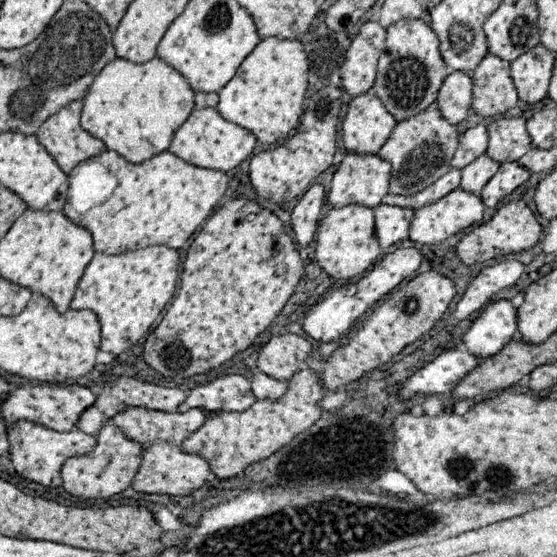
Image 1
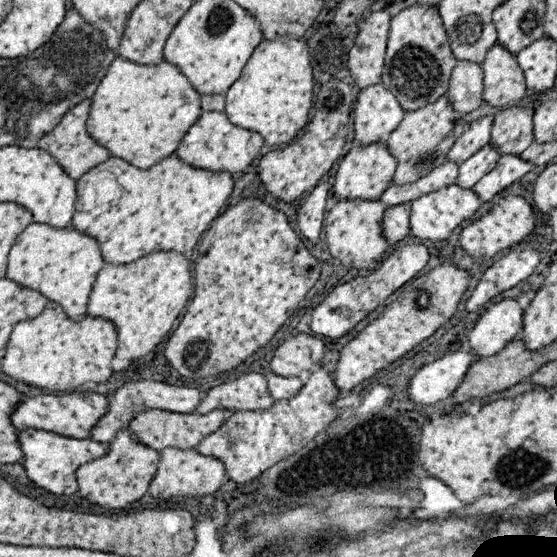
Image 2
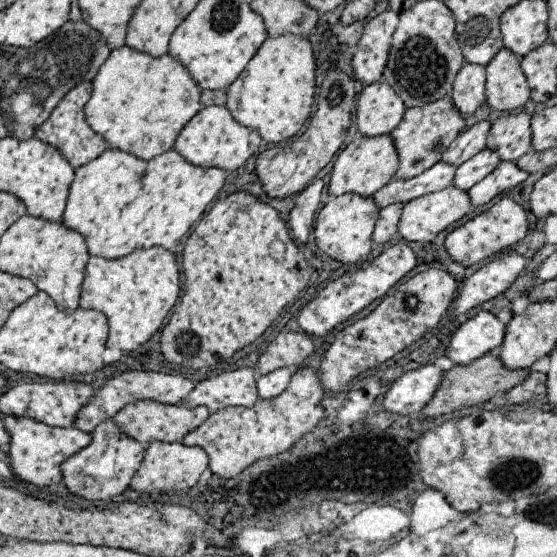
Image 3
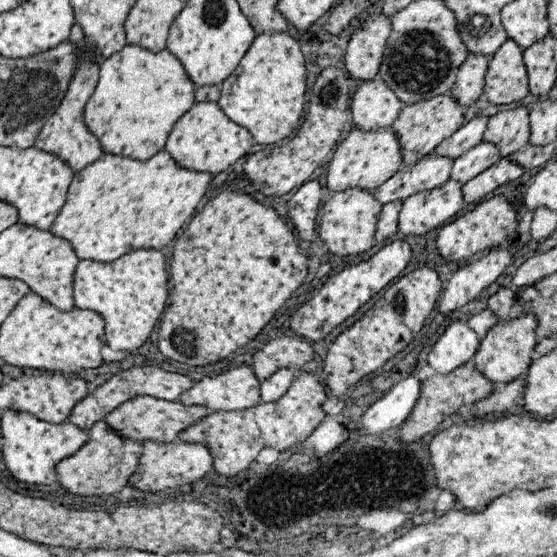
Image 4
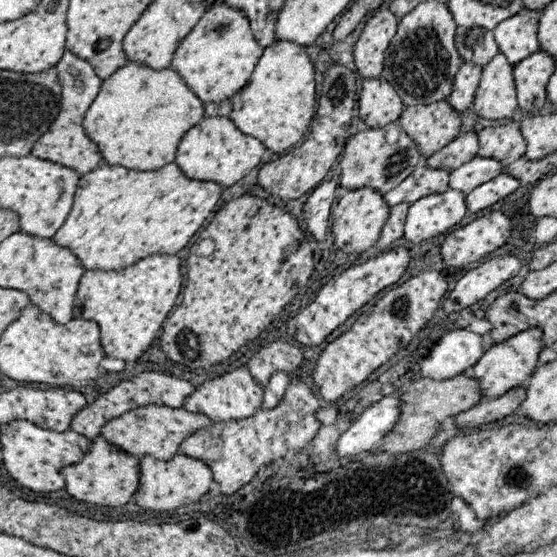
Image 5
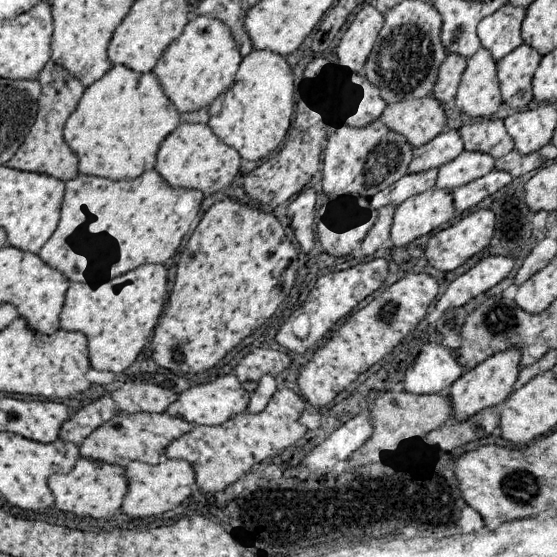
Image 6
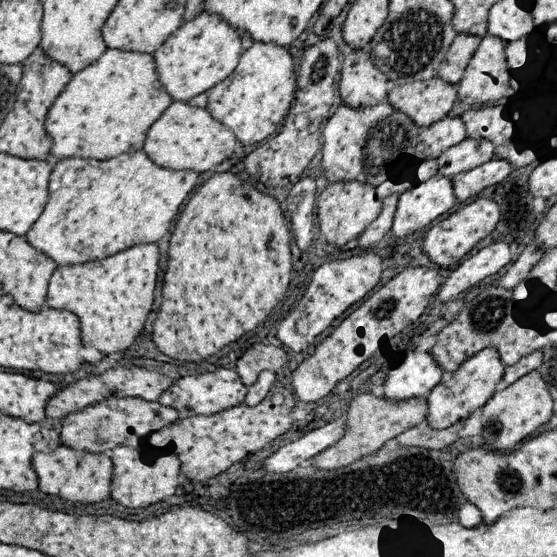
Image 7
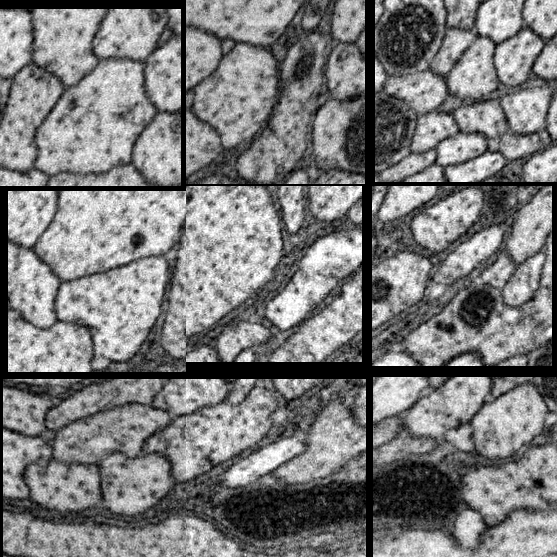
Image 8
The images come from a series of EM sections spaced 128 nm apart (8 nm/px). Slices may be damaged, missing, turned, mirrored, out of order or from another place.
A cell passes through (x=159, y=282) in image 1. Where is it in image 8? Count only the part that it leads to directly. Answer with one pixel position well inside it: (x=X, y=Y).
(x=119, y=307)

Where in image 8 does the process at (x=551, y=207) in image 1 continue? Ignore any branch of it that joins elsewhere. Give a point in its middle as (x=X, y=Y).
(x=548, y=167)

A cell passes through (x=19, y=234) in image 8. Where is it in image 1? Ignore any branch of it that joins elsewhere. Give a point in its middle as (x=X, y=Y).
(x=14, y=161)

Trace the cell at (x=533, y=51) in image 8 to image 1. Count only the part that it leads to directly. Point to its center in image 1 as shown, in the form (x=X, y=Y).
(x=531, y=74)

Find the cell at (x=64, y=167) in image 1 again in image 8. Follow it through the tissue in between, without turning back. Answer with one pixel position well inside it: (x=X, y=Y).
(x=33, y=93)

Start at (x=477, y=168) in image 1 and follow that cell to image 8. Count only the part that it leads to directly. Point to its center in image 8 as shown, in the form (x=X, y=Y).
(x=463, y=148)

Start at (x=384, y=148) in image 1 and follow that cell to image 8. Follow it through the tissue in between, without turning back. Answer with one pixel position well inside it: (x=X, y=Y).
(x=424, y=92)

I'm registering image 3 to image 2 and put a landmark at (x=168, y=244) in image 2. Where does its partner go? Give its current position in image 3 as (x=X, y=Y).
(x=165, y=237)

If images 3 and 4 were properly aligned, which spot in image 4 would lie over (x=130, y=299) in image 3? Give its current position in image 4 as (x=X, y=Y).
(x=129, y=299)

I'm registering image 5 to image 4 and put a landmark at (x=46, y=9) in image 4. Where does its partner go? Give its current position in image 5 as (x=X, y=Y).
(x=44, y=23)

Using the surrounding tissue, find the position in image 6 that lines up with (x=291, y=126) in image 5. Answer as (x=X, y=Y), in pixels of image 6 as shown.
(x=279, y=133)

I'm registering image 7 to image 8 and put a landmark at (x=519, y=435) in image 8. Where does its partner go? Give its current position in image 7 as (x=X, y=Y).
(x=518, y=433)

